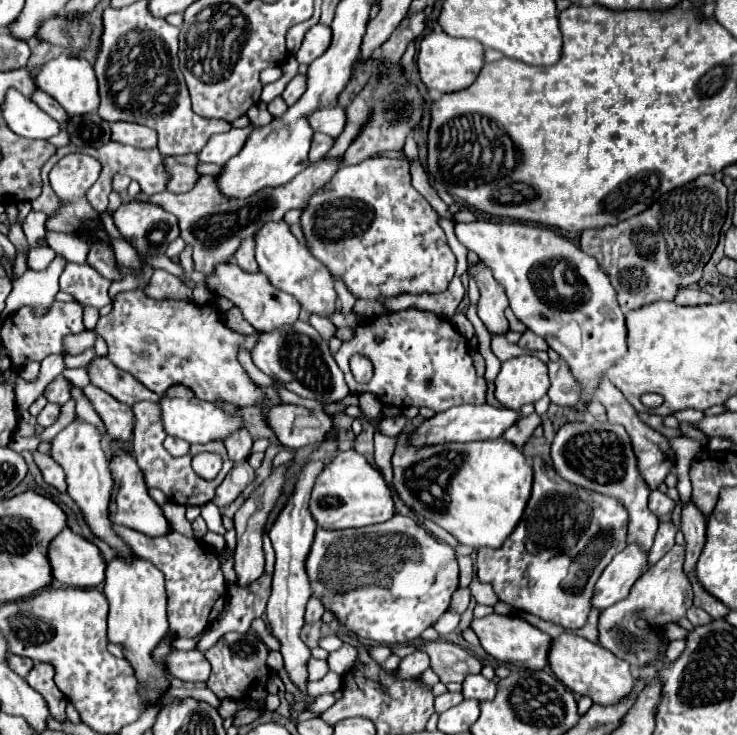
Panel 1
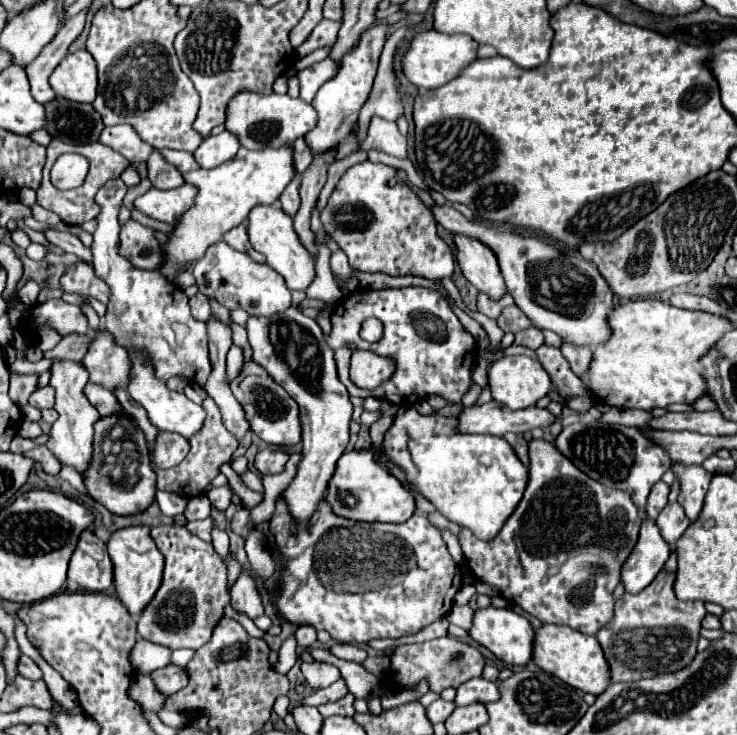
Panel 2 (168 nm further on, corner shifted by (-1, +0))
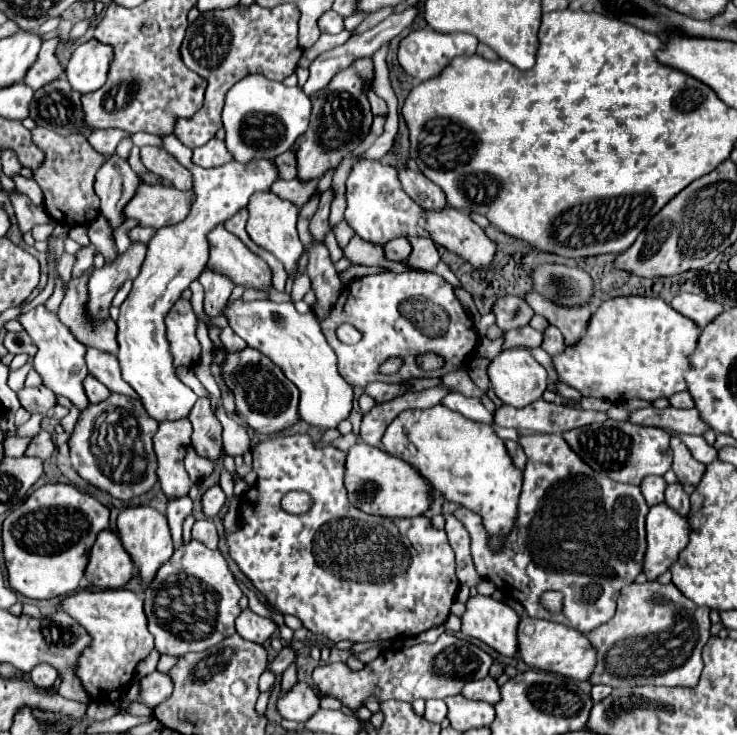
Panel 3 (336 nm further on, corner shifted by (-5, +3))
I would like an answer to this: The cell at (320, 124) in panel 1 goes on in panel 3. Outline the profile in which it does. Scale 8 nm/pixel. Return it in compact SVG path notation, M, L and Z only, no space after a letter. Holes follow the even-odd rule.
M249 75L233 85L225 97L223 127L227 131L225 143L239 163L253 159L275 159L289 151L299 135L307 131L311 117L309 97L295 87L285 87L279 81L265 79L263 75Z

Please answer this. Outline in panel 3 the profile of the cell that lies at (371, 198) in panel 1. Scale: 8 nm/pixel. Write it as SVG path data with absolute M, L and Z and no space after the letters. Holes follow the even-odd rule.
M361 159L353 165L353 169L347 177L345 219L361 239L373 241L379 245L385 245L389 239L405 237L405 235L425 237L425 231L421 227L421 223L425 219L425 211L417 203L413 203L413 199L409 195L405 195L405 191L401 189L401 183L397 179L397 169L391 165L385 165L381 161Z

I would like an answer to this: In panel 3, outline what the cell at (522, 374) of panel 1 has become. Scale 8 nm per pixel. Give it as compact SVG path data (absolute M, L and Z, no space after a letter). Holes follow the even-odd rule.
M513 349L513 351L501 351L491 363L489 363L489 381L495 391L495 395L511 407L527 407L529 403L541 399L543 391L547 389L547 371L541 363L535 361L535 357L525 349Z

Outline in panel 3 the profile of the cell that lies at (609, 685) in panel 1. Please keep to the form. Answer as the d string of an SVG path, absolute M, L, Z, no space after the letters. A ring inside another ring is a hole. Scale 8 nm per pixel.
M523 617L517 627L517 643L519 643L519 651L517 651L519 657L533 669L551 671L569 679L585 681L589 679L595 665L595 649L591 647L587 637L581 631L569 629L561 623Z

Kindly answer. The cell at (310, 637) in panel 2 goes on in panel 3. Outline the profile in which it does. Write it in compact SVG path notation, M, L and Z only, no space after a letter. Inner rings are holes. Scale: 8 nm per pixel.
M283 647L283 651L273 661L267 663L267 671L275 673L275 675L281 675L291 665L293 659L295 659L295 651L291 647Z

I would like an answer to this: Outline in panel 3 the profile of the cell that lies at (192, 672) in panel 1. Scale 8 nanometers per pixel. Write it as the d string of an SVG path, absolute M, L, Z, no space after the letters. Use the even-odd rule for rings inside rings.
M153 671L149 675L145 675L139 681L139 703L147 705L147 707L157 707L161 701L165 701L173 691L173 683L165 673Z

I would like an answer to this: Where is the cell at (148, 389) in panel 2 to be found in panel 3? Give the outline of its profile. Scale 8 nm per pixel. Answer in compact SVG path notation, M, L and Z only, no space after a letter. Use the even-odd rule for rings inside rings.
M167 135L161 137L163 141L163 149L169 151L171 155L177 157L177 161L181 165L185 165L191 173L193 173L193 181L195 181L195 189L197 195L193 199L191 205L191 213L187 215L185 221L177 223L177 225L169 225L169 227L161 227L153 239L147 245L147 257L143 261L141 273L137 275L137 279L133 281L133 289L129 293L129 297L123 301L121 305L121 315L117 319L117 343L119 343L119 351L117 351L117 359L121 363L123 369L123 379L137 391L145 411L149 413L149 417L153 417L155 421L175 421L175 419L185 419L191 411L191 407L197 401L197 395L173 373L173 355L169 351L169 341L167 341L167 333L165 333L165 315L169 313L169 309L173 307L173 303L181 297L181 293L191 285L191 281L195 281L201 271L207 267L207 259L209 259L209 243L207 243L207 233L219 225L225 223L225 219L233 217L239 209L243 209L249 203L249 197L257 191L269 191L271 183L277 179L277 169L273 167L273 161L269 159L257 159L251 163L239 163L239 161L229 161L221 167L213 167L213 169L203 169L199 165L191 163L191 149L185 147L175 135Z

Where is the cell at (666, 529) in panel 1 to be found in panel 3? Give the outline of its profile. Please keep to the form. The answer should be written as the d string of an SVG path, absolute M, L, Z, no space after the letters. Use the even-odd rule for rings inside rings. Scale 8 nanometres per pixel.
M681 483L667 485L665 503L669 503L669 507L673 507L681 515L687 515L689 513L689 495L683 491L683 485Z

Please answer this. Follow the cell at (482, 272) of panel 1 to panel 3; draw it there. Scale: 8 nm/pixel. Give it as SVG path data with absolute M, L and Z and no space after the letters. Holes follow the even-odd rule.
M453 207L425 211L425 231L433 243L461 255L475 267L491 265L495 259L495 243L463 211Z

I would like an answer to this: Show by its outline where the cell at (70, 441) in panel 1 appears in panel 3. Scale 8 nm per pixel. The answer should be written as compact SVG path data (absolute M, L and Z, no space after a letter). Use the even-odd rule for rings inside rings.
M37 305L29 313L25 313L19 323L29 333L33 343L37 345L37 353L33 357L35 371L43 377L45 387L49 387L55 395L65 395L69 401L73 401L79 409L85 409L89 405L89 399L83 391L83 379L87 377L87 365L85 365L85 345L75 339L75 335L65 327L53 311L49 311L45 305Z

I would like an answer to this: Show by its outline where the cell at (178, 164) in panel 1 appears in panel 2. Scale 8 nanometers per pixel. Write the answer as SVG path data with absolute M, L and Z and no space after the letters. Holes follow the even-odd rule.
M157 150L149 156L147 164L149 164L149 180L151 180L151 184L155 188L159 188L159 190L173 190L173 188L185 184L183 174L173 164L169 164L163 158L163 154L159 154Z

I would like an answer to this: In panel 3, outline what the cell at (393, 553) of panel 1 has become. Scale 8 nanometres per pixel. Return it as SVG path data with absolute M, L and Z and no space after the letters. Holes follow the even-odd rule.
M273 435L269 439L263 439L259 443L255 443L251 447L251 455L253 455L253 471L257 473L257 481L255 485L251 485L241 497L239 497L239 527L237 531L227 531L225 539L227 539L227 547L229 547L229 555L231 559L239 565L239 569L243 571L243 575L255 585L255 589L265 595L269 607L273 607L275 611L281 611L283 615L297 615L305 627L315 633L321 635L333 643L339 641L353 641L353 643L365 643L365 641L389 641L389 639L409 639L415 637L431 627L443 625L447 615L451 613L451 605L455 601L457 589L459 589L459 581L455 577L455 557L453 557L453 549L447 541L447 533L439 531L431 525L431 521L425 515L419 517L397 517L397 519L389 519L389 517L377 517L377 515L367 515L363 511L357 511L355 507L351 507L347 495L345 495L345 485L343 485L343 477L345 477L345 457L347 453L333 447L333 445L325 445L325 447L317 447L315 441L309 435ZM289 491L307 491L313 497L313 507L309 513L305 515L289 515L281 509L281 497Z

